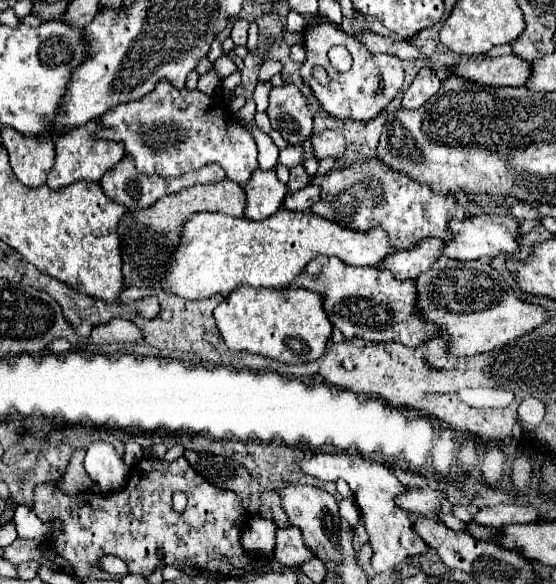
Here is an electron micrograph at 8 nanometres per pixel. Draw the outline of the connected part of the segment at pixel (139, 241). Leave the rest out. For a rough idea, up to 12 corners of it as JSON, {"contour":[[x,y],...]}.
{"contour":[[223,179],[129,211],[117,229],[125,285],[159,285],[189,215],[241,217]]}

